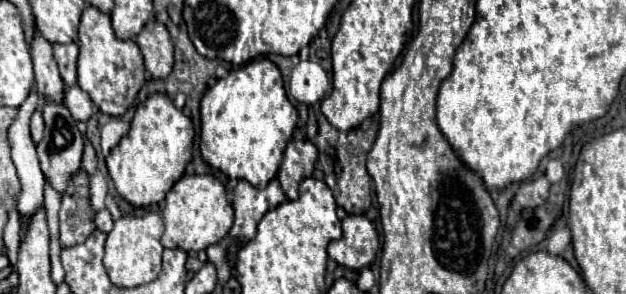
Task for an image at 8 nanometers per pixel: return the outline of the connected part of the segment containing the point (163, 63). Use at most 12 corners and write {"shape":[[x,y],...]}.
{"shape":[[155,17],[137,35],[153,79],[173,69],[169,31]]}

